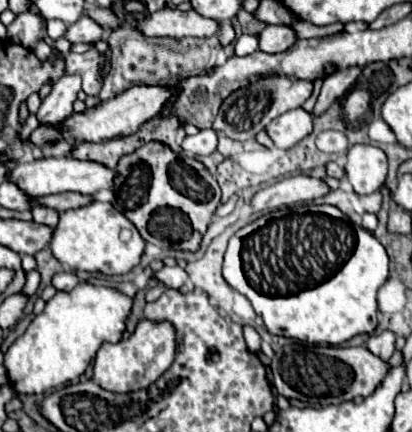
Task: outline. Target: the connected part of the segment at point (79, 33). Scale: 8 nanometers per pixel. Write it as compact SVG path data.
M81 17L79 21L67 27L63 37L69 43L95 43L103 37L103 29L99 29L99 25L95 25L95 21L91 21L89 17Z

